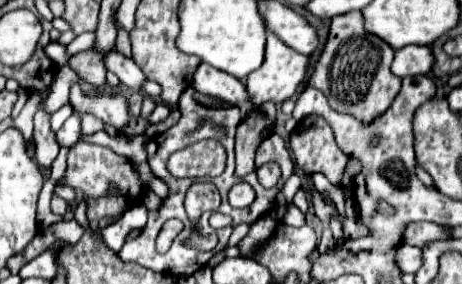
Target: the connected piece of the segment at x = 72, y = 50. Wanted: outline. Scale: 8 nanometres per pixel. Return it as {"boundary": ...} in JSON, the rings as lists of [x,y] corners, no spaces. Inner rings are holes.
{"boundary":[[[90,32],[90,34],[80,34],[80,36],[76,36],[68,46],[66,46],[66,52],[72,56],[72,54],[78,54],[80,50],[86,50],[86,48],[90,48],[94,44],[94,34]]]}

